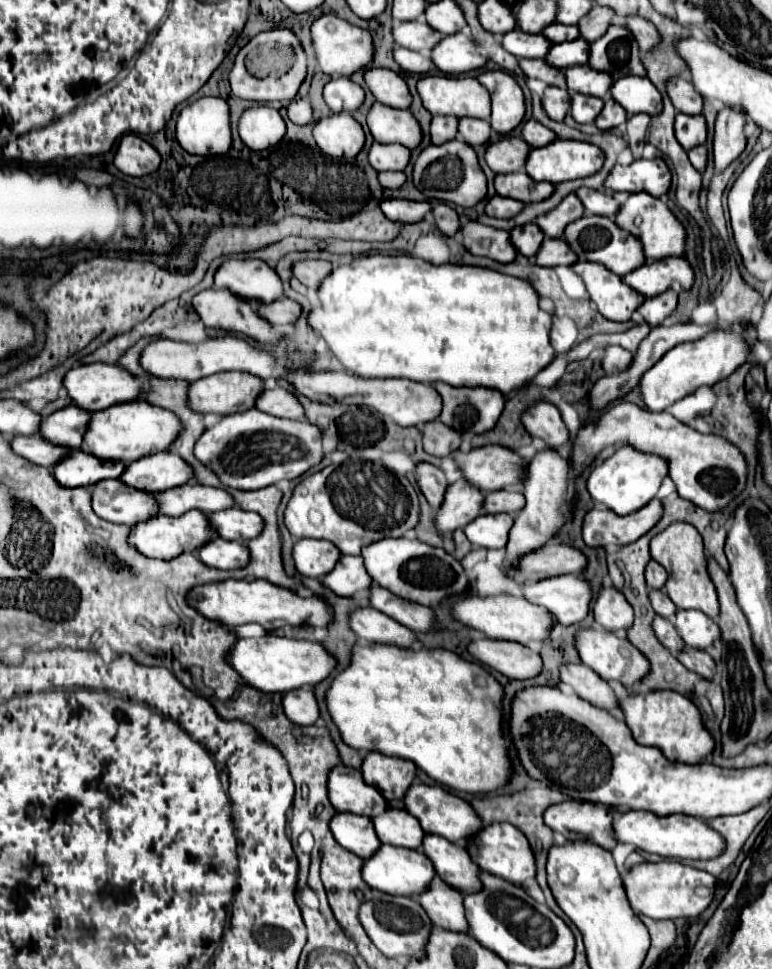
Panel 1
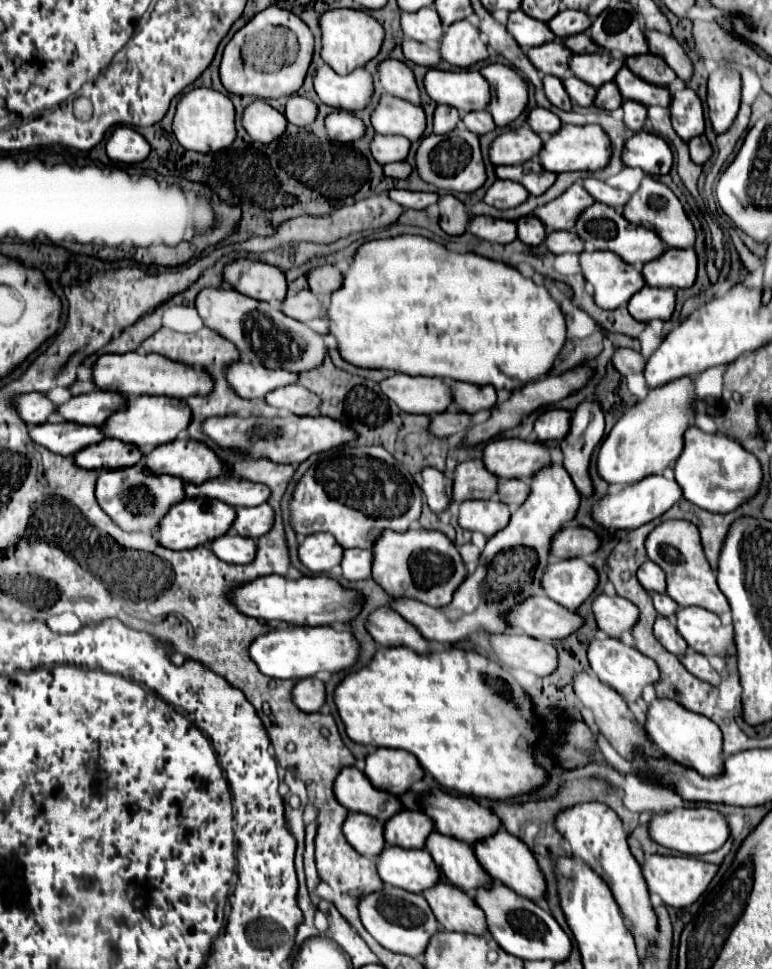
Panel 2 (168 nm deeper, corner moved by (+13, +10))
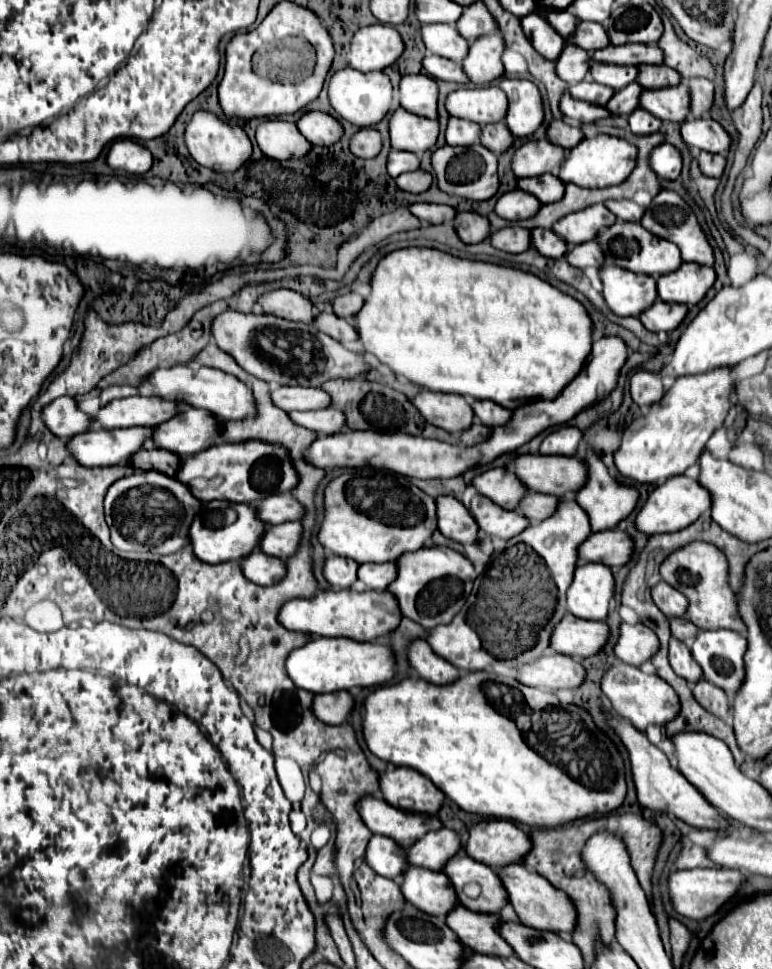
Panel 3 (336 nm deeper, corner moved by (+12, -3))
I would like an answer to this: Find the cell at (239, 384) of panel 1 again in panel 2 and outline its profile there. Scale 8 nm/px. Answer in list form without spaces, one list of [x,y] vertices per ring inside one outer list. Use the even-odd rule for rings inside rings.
[[[237,360],[229,364],[227,380],[235,388],[235,392],[241,394],[243,398],[263,398],[265,394],[277,388],[297,384],[299,374],[281,370],[281,368],[269,370],[261,364],[249,364],[249,362]]]

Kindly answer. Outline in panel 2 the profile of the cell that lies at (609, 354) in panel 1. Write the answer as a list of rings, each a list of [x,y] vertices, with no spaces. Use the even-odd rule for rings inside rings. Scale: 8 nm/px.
[[[617,348],[613,354],[613,364],[623,376],[645,370],[645,358],[631,348]]]

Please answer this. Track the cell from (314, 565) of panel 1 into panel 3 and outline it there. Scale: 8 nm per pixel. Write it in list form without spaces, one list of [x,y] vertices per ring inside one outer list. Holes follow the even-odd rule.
[[[330,555],[326,557],[322,565],[322,575],[332,587],[348,589],[356,581],[356,569],[358,569],[356,561],[348,561],[346,557]]]

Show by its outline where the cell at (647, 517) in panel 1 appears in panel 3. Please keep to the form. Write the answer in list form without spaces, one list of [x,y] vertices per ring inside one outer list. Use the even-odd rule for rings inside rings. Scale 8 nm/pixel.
[[[678,475],[678,477],[670,477],[668,481],[658,485],[648,495],[648,499],[642,505],[642,509],[636,513],[634,527],[640,533],[646,533],[646,535],[678,531],[678,529],[690,525],[706,509],[710,509],[710,493],[706,493],[706,489],[700,487],[696,479],[688,479],[684,475]]]

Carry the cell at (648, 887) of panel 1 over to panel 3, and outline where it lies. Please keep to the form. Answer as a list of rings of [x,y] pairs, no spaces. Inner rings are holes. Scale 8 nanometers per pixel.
[[[690,869],[690,871],[676,871],[674,877],[668,879],[668,893],[676,913],[688,919],[706,919],[716,913],[716,909],[726,903],[736,891],[740,889],[742,881],[746,879],[744,873],[732,869]]]

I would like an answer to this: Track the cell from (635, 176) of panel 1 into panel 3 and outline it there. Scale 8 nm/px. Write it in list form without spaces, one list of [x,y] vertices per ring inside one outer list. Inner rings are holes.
[[[662,143],[662,145],[654,147],[650,153],[650,169],[660,179],[674,181],[682,169],[682,157],[680,157],[678,149],[670,143]]]

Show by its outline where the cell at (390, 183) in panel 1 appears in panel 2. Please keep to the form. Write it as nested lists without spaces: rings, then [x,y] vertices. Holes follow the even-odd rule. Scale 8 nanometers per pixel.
[[[391,162],[391,164],[385,164],[383,170],[391,178],[407,178],[411,174],[411,166],[407,162]]]

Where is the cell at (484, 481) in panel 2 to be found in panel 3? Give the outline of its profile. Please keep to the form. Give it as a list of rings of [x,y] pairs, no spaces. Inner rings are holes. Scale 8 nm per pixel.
[[[490,469],[472,479],[472,487],[478,495],[488,497],[502,509],[516,509],[518,501],[524,497],[526,487],[516,479],[516,475],[508,469]]]

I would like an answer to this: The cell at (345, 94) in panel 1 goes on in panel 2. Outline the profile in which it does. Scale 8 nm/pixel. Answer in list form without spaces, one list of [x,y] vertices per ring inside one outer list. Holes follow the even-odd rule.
[[[323,64],[315,74],[315,92],[327,106],[357,112],[371,102],[375,84],[367,68],[357,68],[341,76],[331,66]]]

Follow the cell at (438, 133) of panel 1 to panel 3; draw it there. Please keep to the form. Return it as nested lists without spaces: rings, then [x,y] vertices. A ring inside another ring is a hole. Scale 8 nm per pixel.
[[[450,117],[446,127],[446,143],[448,145],[472,145],[478,139],[480,127],[472,121]]]

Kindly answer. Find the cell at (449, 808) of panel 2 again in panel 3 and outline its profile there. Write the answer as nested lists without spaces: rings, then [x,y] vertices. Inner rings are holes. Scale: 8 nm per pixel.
[[[506,819],[478,821],[468,827],[468,839],[462,851],[472,859],[496,869],[508,863],[520,863],[530,849],[530,837]]]

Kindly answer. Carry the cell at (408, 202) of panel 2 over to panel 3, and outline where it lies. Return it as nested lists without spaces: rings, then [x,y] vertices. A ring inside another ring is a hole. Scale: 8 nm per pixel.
[[[416,203],[410,205],[410,213],[414,213],[414,217],[418,217],[420,221],[438,225],[438,223],[448,223],[450,219],[454,219],[456,211],[448,205],[432,205],[432,203]]]

